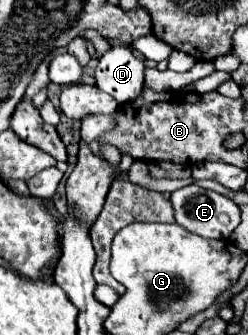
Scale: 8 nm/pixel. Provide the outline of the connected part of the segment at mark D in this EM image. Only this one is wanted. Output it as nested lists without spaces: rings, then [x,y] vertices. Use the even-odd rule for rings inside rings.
[[[111,47],[95,69],[97,87],[113,95],[119,103],[137,99],[143,91],[143,61],[137,59],[127,47]]]

